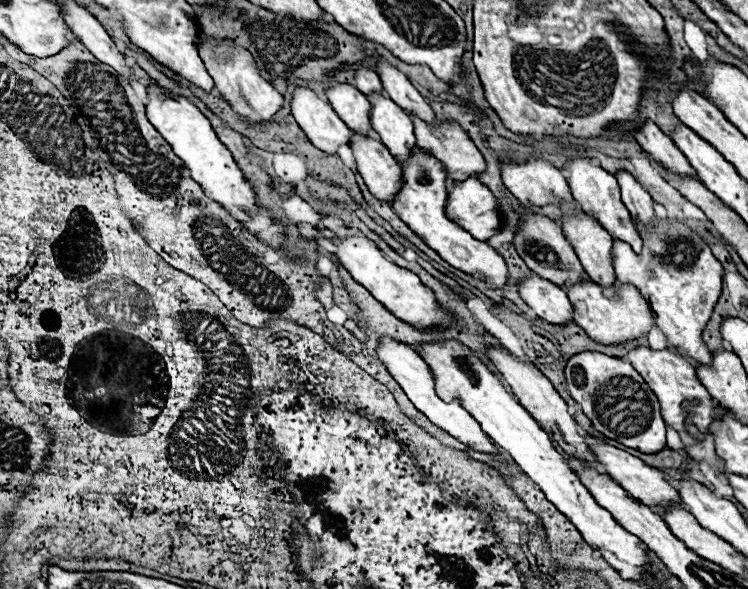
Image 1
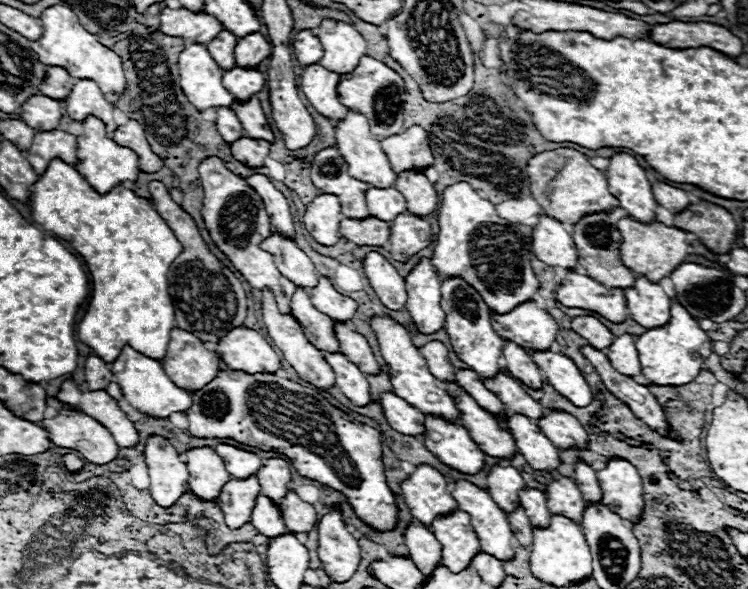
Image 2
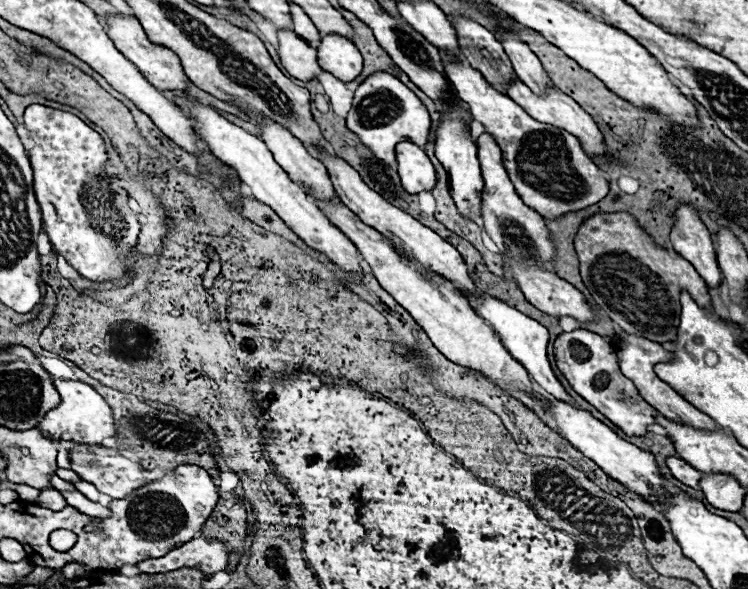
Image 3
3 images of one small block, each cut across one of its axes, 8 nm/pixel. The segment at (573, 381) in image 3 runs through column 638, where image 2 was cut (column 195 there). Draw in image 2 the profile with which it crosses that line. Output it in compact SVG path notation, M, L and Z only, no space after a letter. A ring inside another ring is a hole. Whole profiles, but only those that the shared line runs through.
M224 370L192 400L190 410L184 412L192 436L232 438L258 450L286 454L300 476L342 492L364 524L380 532L396 528L400 518L396 496L384 476L380 432L334 408L316 388L300 386L276 374L252 376Z

